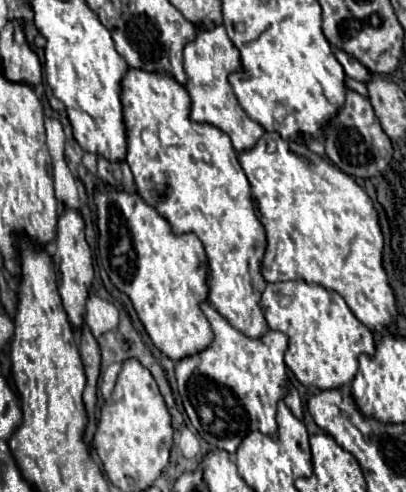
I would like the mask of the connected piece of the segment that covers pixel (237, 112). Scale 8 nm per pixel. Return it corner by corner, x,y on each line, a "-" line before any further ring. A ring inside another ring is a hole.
213,27
209,31
197,29
197,37
193,43
189,43
185,47
183,59
185,59
185,73
189,77
187,93
193,101
191,121
209,123
209,125
225,131
231,137
233,149
237,153
251,149
263,137
265,129
259,123
251,123
251,119
239,105
239,101
231,89
229,75
235,73
237,69
241,69
241,61
239,61
239,49
233,45
229,35
225,33
225,27

